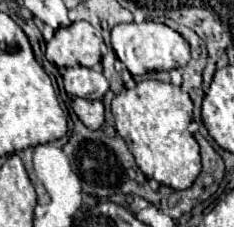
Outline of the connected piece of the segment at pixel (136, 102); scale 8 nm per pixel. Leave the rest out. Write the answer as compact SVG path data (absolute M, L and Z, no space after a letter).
M140 81L134 89L124 89L112 101L115 129L126 139L142 173L172 189L188 189L200 173L200 147L188 131L192 112L188 93L164 81Z

